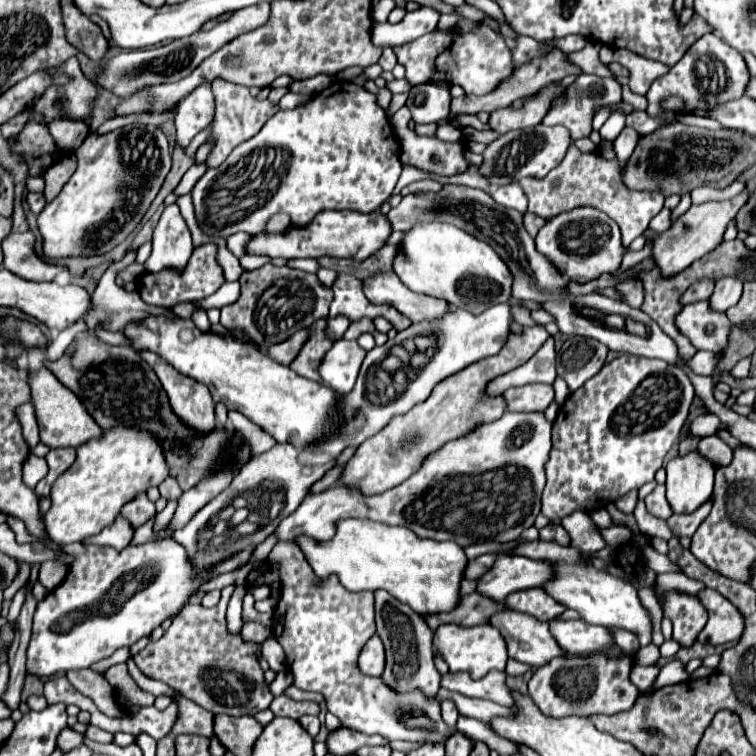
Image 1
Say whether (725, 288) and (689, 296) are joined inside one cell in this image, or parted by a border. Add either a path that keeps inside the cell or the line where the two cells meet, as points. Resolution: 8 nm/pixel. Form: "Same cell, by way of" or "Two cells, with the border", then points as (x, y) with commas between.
Two cells, with the border (708, 300), (712, 296), (715, 287), (715, 282)

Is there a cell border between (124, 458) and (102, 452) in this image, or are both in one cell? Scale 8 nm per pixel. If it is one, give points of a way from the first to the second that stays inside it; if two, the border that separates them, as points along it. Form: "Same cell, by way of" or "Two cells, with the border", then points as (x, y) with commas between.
Same cell, by way of (111, 461)

